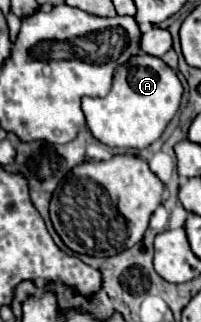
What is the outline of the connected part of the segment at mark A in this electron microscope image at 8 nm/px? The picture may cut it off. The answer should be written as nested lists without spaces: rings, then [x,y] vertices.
[[[138,52],[116,68],[110,92],[104,98],[82,98],[82,112],[88,130],[96,140],[112,148],[148,148],[160,138],[168,122],[180,108],[182,84],[172,68],[160,58]]]

